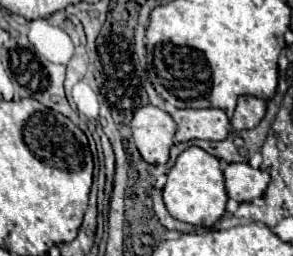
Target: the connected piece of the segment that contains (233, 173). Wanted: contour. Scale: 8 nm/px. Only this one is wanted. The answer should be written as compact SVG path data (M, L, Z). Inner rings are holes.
M229 164L225 168L225 190L227 196L237 202L251 202L261 198L267 190L271 176L259 168L251 168L249 164Z

